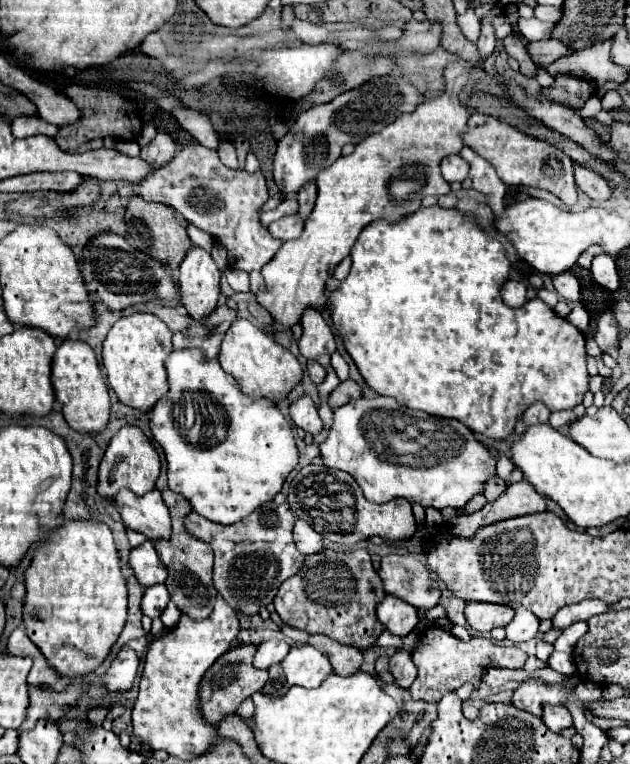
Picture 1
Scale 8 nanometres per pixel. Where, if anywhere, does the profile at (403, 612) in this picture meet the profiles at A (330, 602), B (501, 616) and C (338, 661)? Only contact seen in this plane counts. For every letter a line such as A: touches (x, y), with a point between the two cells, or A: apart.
A: touches (376, 615)
B: apart
C: apart

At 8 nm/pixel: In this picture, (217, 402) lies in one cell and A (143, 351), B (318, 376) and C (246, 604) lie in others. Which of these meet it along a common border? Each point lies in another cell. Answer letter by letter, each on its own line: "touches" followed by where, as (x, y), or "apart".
A: touches (167, 381)
B: apart
C: touches (232, 523)

